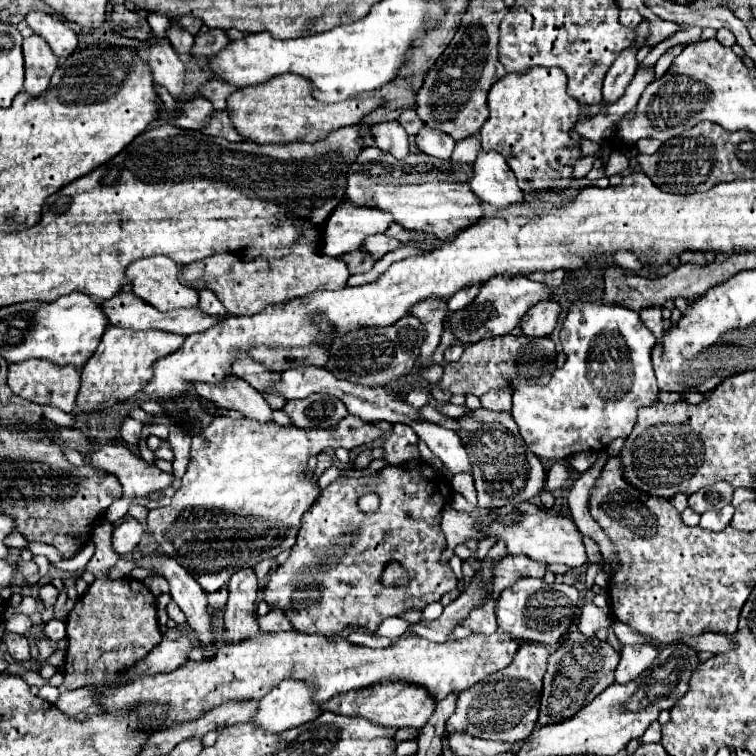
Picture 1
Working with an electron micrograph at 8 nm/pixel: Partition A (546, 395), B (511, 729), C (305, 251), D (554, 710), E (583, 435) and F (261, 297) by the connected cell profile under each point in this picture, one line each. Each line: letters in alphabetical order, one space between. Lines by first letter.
A E
B
C F
D

